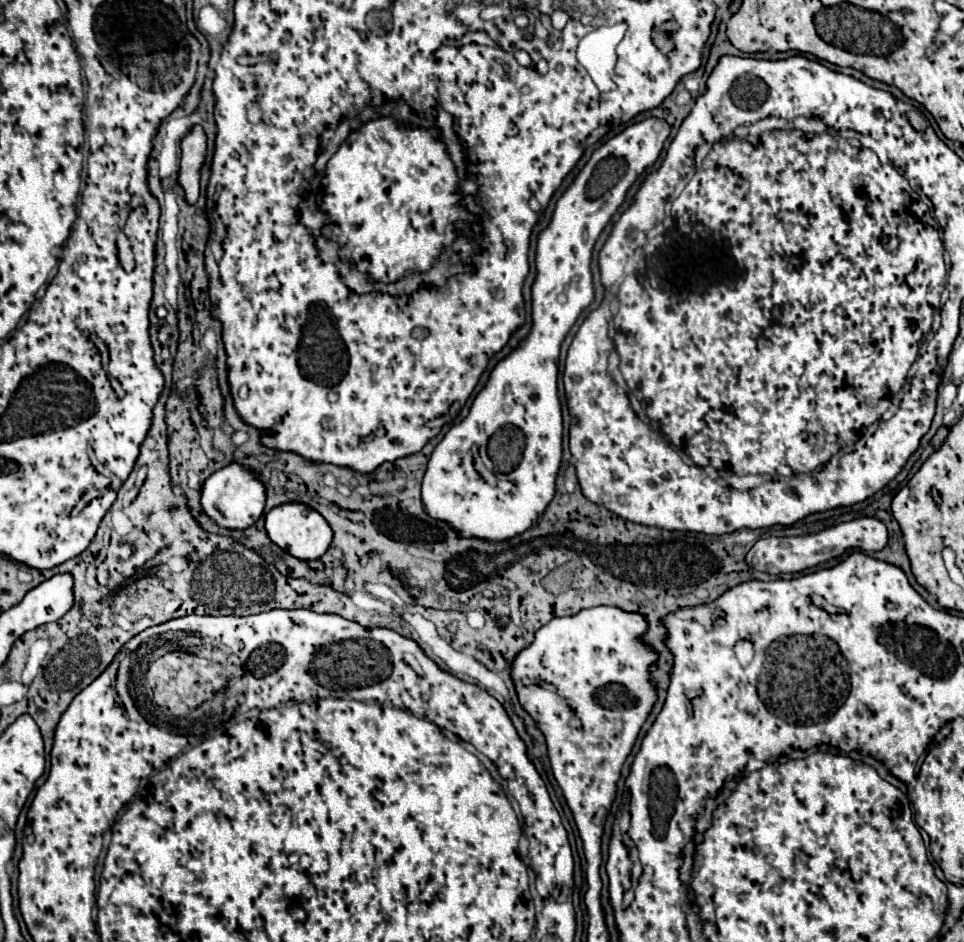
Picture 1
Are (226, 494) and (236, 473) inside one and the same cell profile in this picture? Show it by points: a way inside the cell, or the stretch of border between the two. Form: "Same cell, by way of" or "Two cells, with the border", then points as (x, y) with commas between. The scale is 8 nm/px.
Same cell, by way of (231, 484)

